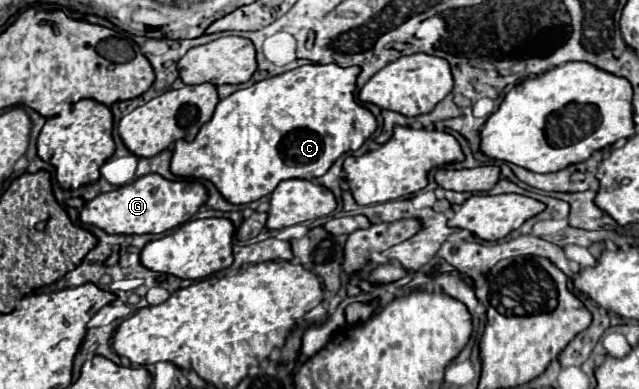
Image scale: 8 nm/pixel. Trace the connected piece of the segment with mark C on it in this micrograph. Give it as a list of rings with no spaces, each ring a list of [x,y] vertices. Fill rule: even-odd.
[[[306,64],[306,66],[300,66],[300,68],[294,68],[290,72],[284,72],[280,76],[274,76],[274,78],[266,78],[262,82],[256,82],[248,88],[242,88],[234,94],[230,94],[228,98],[220,100],[216,110],[214,110],[214,116],[210,118],[210,122],[206,122],[198,136],[192,140],[192,142],[186,142],[186,140],[178,140],[176,146],[174,146],[174,154],[172,154],[172,164],[170,164],[170,172],[178,178],[198,178],[198,180],[210,180],[218,192],[230,202],[230,204],[248,204],[248,202],[254,202],[262,196],[268,196],[272,194],[272,190],[284,182],[284,180],[290,180],[290,178],[302,178],[302,180],[314,180],[314,178],[320,178],[328,172],[328,168],[346,152],[354,152],[358,150],[376,130],[376,118],[372,116],[372,112],[368,108],[364,108],[358,100],[356,100],[356,76],[358,76],[358,66],[350,66],[350,68],[342,68],[342,66],[336,66],[336,64]]]

